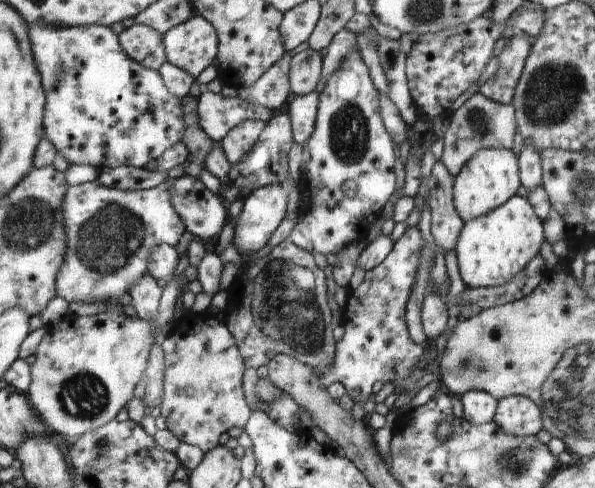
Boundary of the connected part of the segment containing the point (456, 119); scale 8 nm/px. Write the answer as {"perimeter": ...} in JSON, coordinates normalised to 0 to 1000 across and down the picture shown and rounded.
{"perimeter":[[[800,189],[756,240],[756,252],[745,279],[746,297],[739,328],[761,361],[768,361],[783,330],[803,307],[813,303],[874,303],[867,291],[871,266],[872,250],[867,244],[867,221],[861,213],[837,211],[820,203],[807,189]]]}

